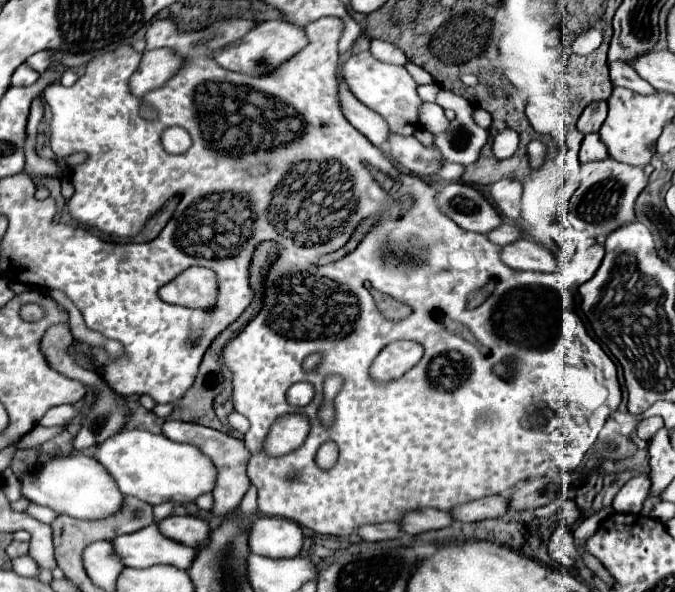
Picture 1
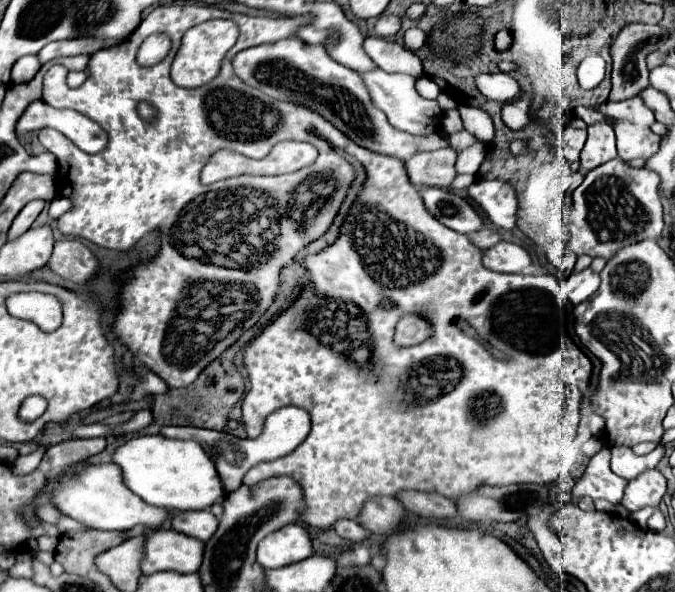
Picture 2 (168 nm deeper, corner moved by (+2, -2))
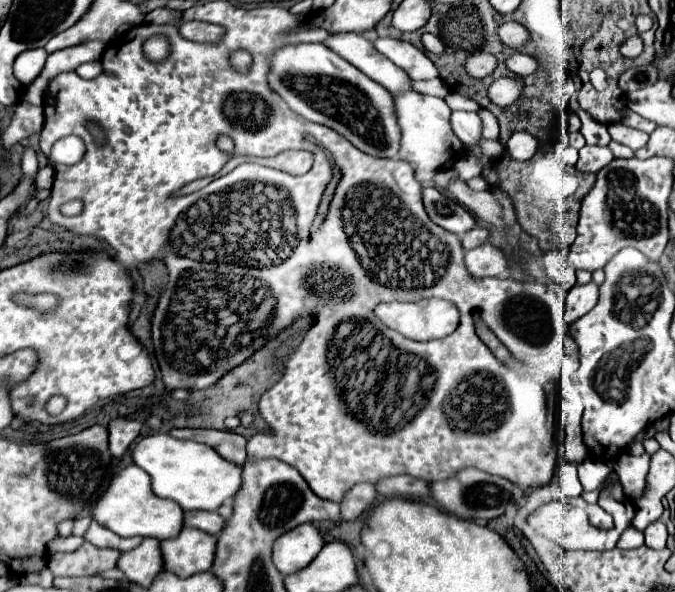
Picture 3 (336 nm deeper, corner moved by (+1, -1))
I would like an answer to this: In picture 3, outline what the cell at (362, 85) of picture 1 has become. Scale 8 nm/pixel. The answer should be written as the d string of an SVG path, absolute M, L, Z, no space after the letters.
M408 91L400 97L394 97L398 123L402 127L402 143L400 143L400 159L412 163L416 171L440 171L450 167L450 163L458 157L464 157L462 141L450 129L450 107L440 97L422 95L416 91Z

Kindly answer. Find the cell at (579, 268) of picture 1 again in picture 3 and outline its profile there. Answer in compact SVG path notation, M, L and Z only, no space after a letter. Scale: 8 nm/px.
M588 283L588 285L576 285L570 289L570 293L564 299L564 319L568 323L574 323L582 315L586 315L598 301L598 285Z

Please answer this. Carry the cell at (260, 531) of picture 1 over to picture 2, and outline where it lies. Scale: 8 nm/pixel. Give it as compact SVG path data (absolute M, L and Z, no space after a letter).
M293 522L267 534L257 548L257 562L263 568L281 568L301 562L313 554L309 532L305 526Z

